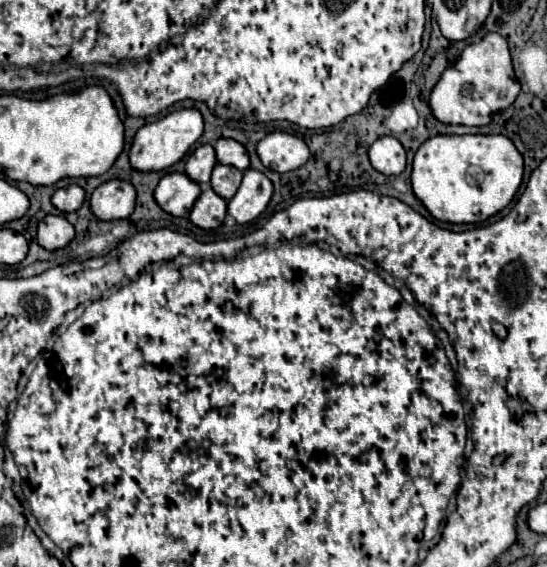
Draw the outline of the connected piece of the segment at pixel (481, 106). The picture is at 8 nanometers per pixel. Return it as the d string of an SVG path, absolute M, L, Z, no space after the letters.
M489 32L479 44L469 44L461 52L459 60L443 72L431 92L429 104L433 116L445 124L485 126L495 112L509 108L519 92L521 84L517 82L513 72L507 40L501 34Z

